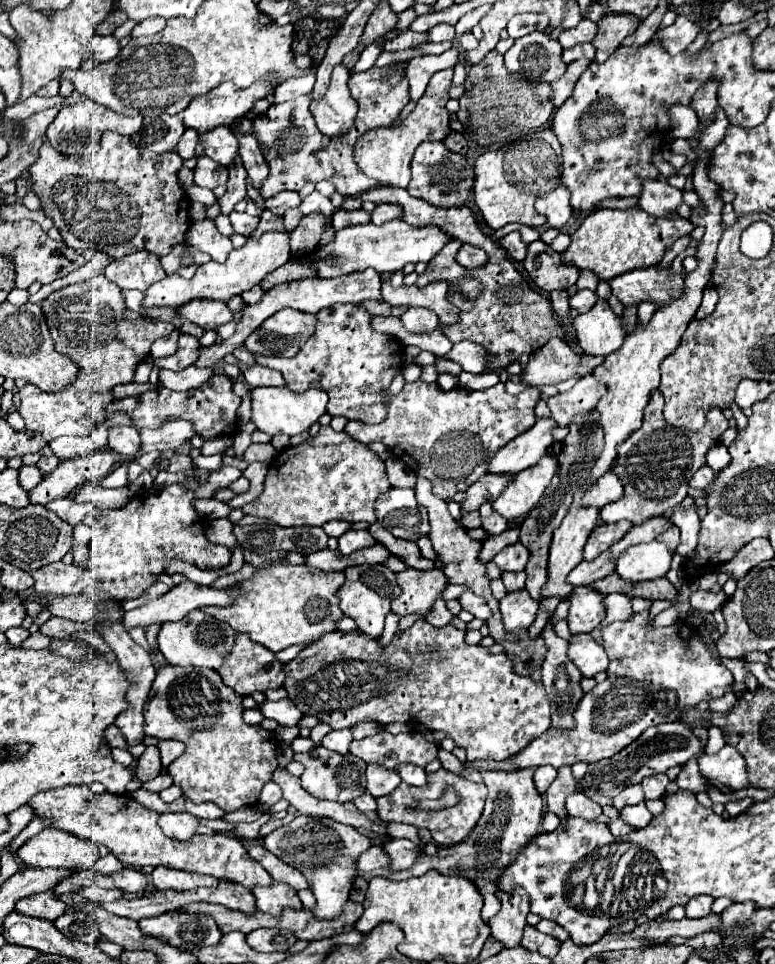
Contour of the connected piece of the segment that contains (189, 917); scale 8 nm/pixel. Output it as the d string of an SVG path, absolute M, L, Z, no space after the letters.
M174 911L138 921L142 933L166 939L172 947L202 947L220 941L222 933L214 917L204 913Z

